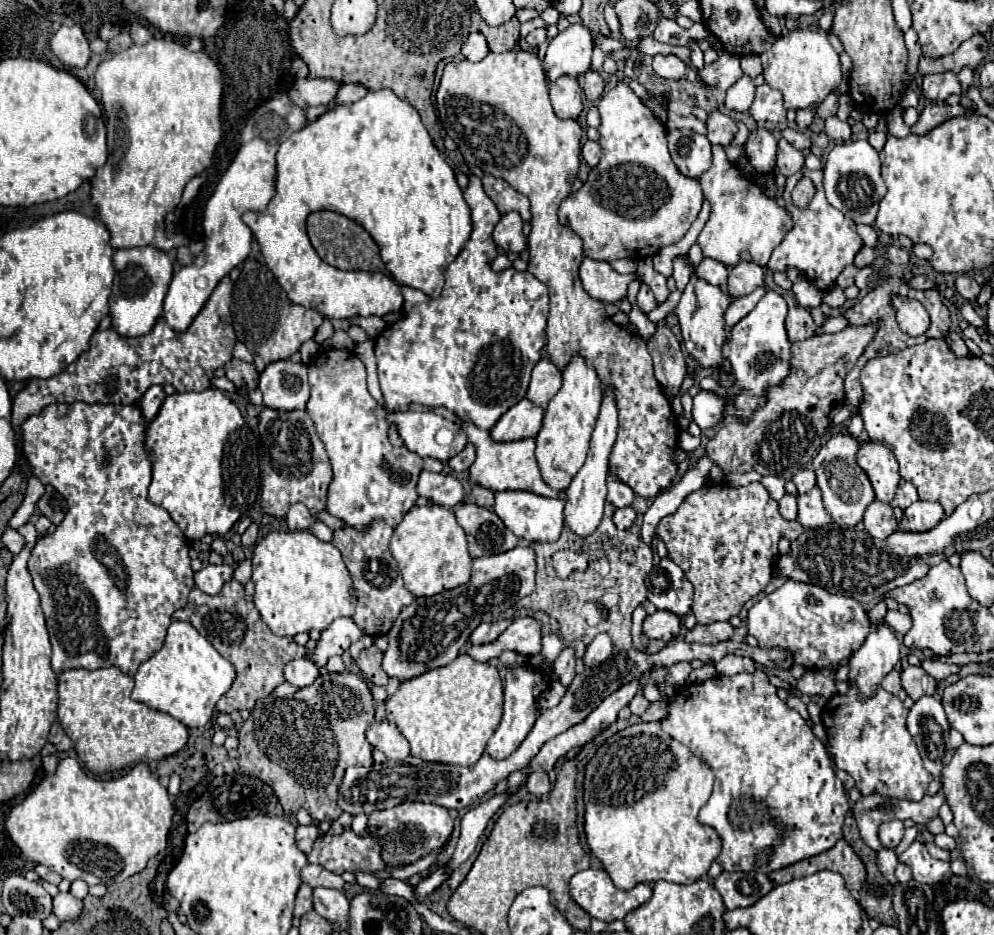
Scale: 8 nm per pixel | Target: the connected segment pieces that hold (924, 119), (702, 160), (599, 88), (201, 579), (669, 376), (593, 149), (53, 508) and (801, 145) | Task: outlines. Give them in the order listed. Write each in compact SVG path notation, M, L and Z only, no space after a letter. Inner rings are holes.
M929 103L921 115L919 115L919 121L911 127L911 133L915 135L921 135L921 133L927 133L929 129L935 129L937 125L941 125L941 121L947 121L949 117L957 117L957 115L965 115L969 109L963 107L963 105L947 105L947 103Z
M691 129L669 131L669 151L677 169L691 179L699 179L711 167L711 143Z
M587 71L585 73L585 79L583 79L583 93L587 97L587 101L595 103L601 95L603 95L603 89L605 89L605 83L603 83L603 77L597 73L597 71Z
M207 565L201 571L195 573L195 585L207 593L207 595L217 595L221 587L233 579L233 567L229 565Z
M661 325L653 333L653 337L647 339L647 351L653 357L657 381L665 389L671 391L673 409L677 411L677 415L681 415L683 409L679 403L679 389L681 389L683 377L687 373L687 363L683 357L681 341L675 337L675 333L667 325Z
M585 141L583 145L583 159L587 161L589 167L595 167L599 163L599 157L601 157L601 147L597 141Z
M47 489L45 495L39 499L37 507L41 509L41 513L53 523L59 525L67 513L67 501L61 493L57 493L55 489Z
M787 127L787 129L781 131L781 135L783 135L783 139L787 139L797 149L809 149L811 147L811 139L809 139L807 133L801 133L801 131L795 131L795 129Z

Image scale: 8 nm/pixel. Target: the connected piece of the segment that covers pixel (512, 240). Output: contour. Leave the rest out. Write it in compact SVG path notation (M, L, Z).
M517 211L505 213L493 229L493 241L497 249L505 253L521 253L527 247L521 227L523 227L523 221Z

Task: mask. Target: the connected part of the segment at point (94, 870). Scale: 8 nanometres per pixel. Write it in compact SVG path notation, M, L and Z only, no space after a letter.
M65 757L59 761L57 771L51 777L45 777L19 805L11 809L5 829L25 859L49 867L63 879L83 879L89 885L113 885L139 873L151 857L165 851L173 811L167 789L151 773L147 763L137 763L129 773L103 781L87 777L77 759Z

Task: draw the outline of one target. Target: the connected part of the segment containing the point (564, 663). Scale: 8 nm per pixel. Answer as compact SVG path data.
M565 647L561 651L561 655L555 659L555 673L559 677L559 683L563 687L569 687L573 677L575 677L575 655L573 655L573 649L571 647Z

